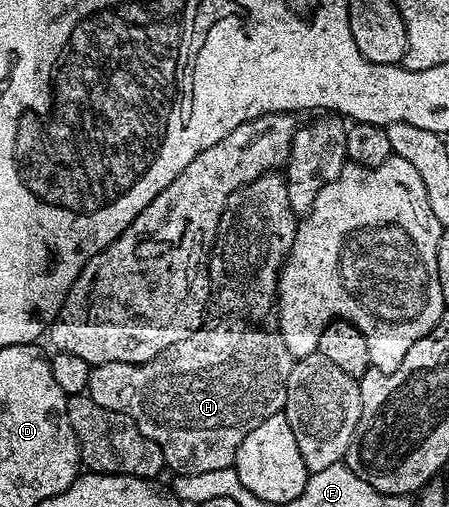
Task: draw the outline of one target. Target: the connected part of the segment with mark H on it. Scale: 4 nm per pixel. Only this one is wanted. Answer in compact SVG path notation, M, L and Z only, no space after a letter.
M268 170L262 176L258 176L253 182L238 188L227 200L227 205L223 211L223 217L219 219L217 234L211 244L211 250L207 257L207 277L211 280L211 295L207 306L207 315L203 317L203 325L189 338L181 342L173 342L169 350L161 350L149 362L134 364L133 362L105 362L96 364L89 374L89 386L85 395L89 397L97 406L105 406L105 410L117 410L129 418L145 434L145 438L153 438L157 446L161 446L164 465L168 469L172 468L172 473L184 476L185 474L209 474L209 470L225 470L232 467L237 454L237 446L249 434L249 430L254 430L265 422L265 418L273 418L273 414L282 412L285 402L287 401L287 383L291 373L293 358L285 346L283 335L279 333L279 314L277 311L277 293L279 290L279 272L283 268L283 262L287 251L293 244L295 229L297 227L297 214L289 206L289 190L287 181L278 171Z

